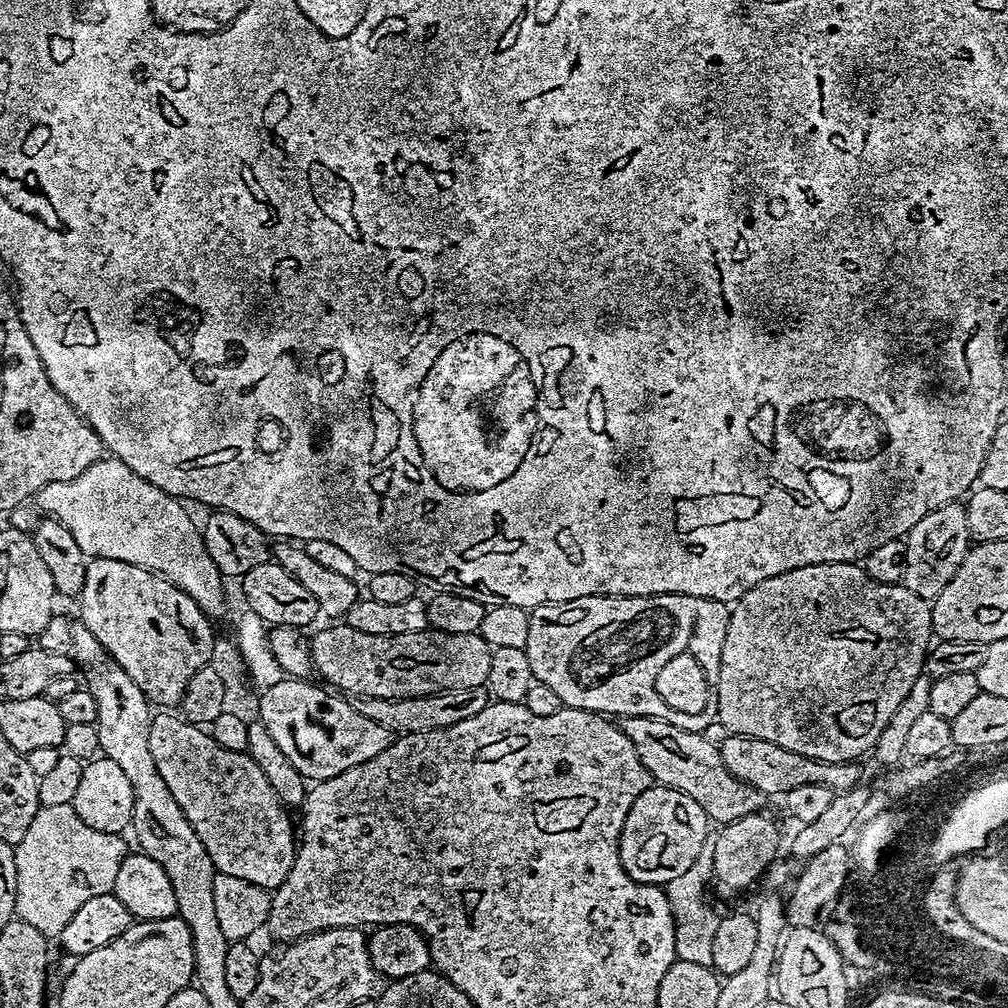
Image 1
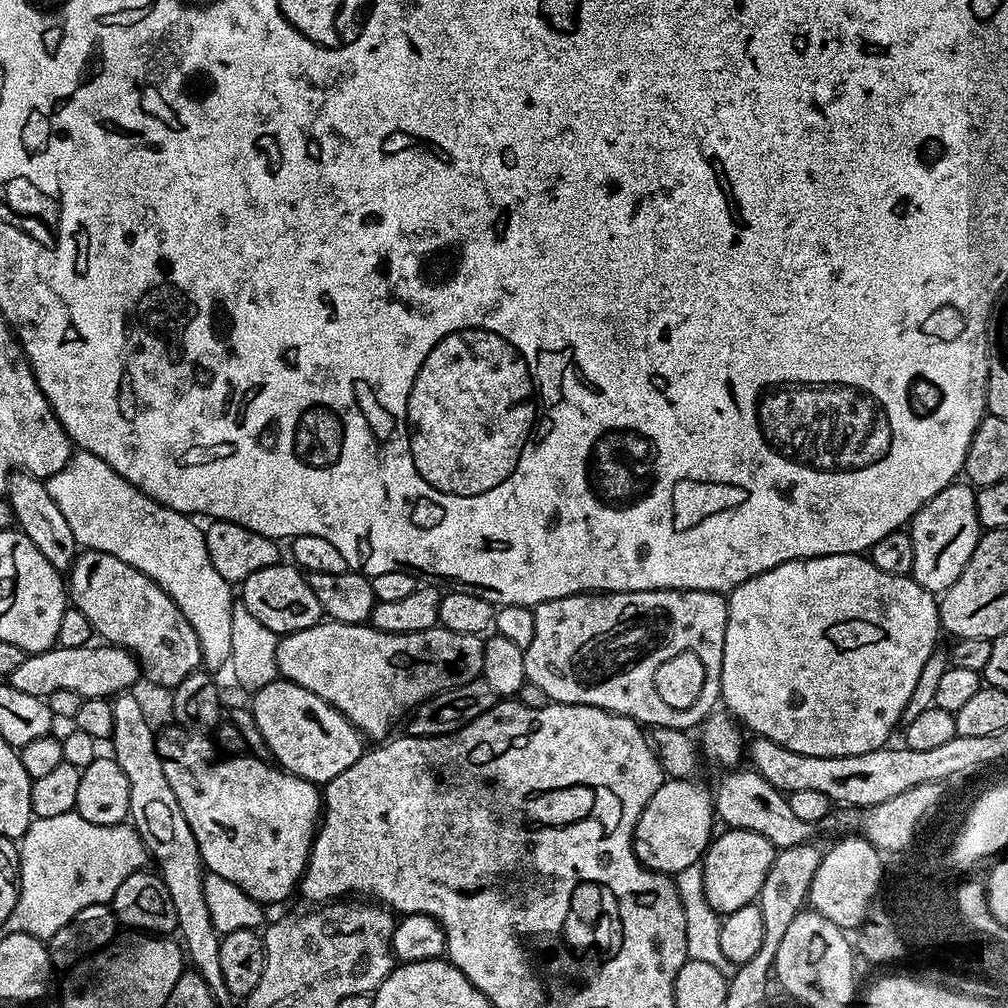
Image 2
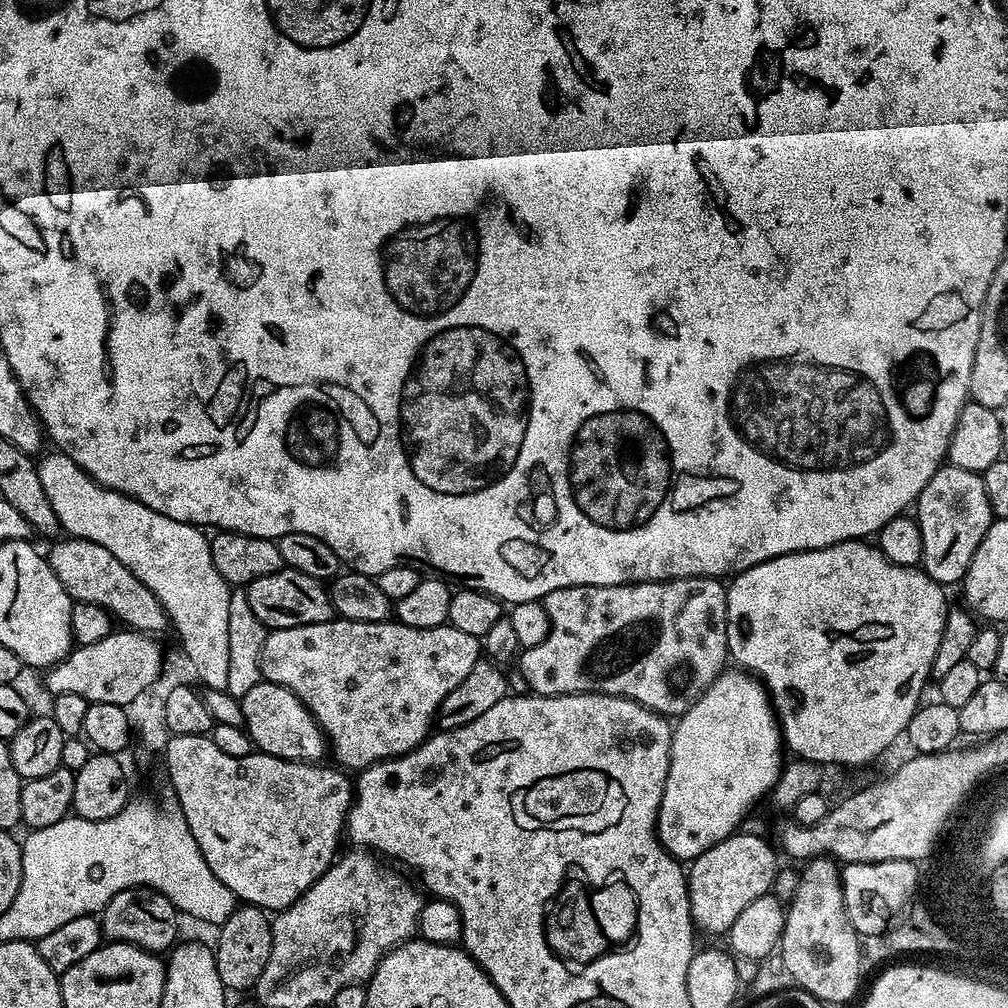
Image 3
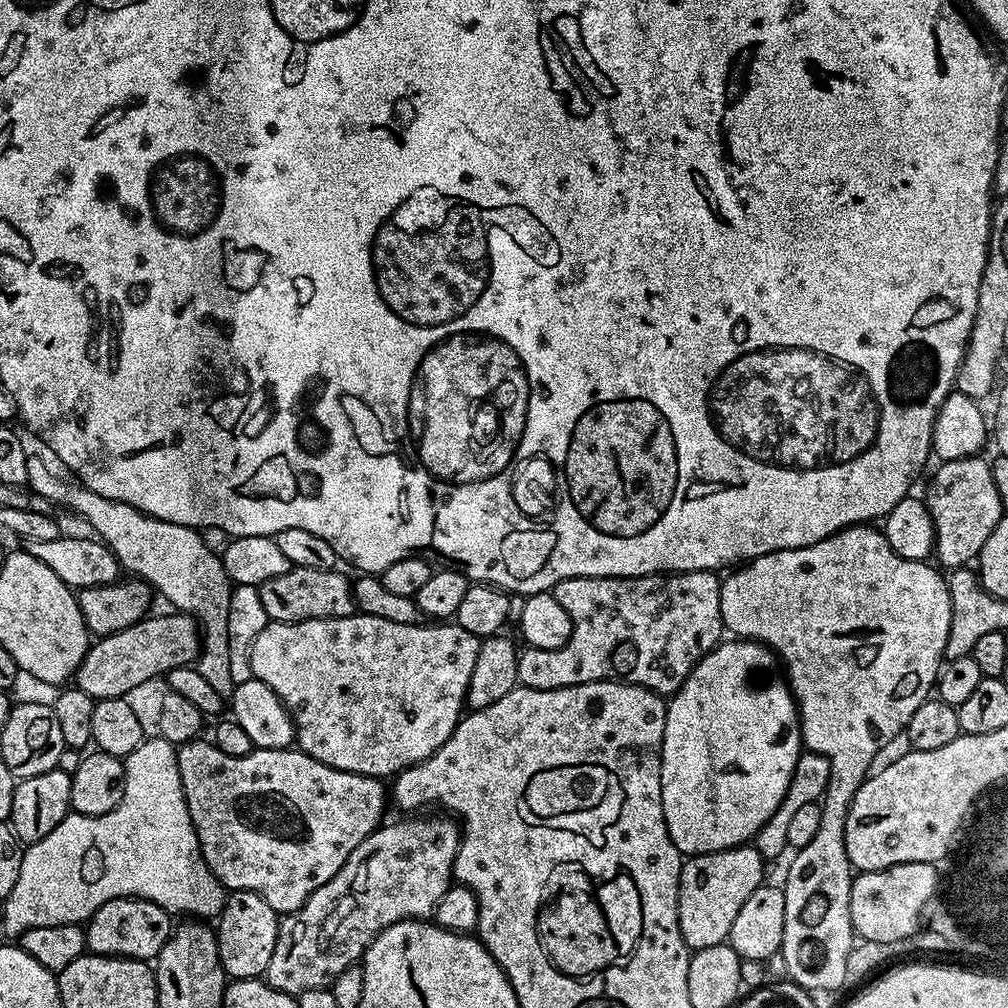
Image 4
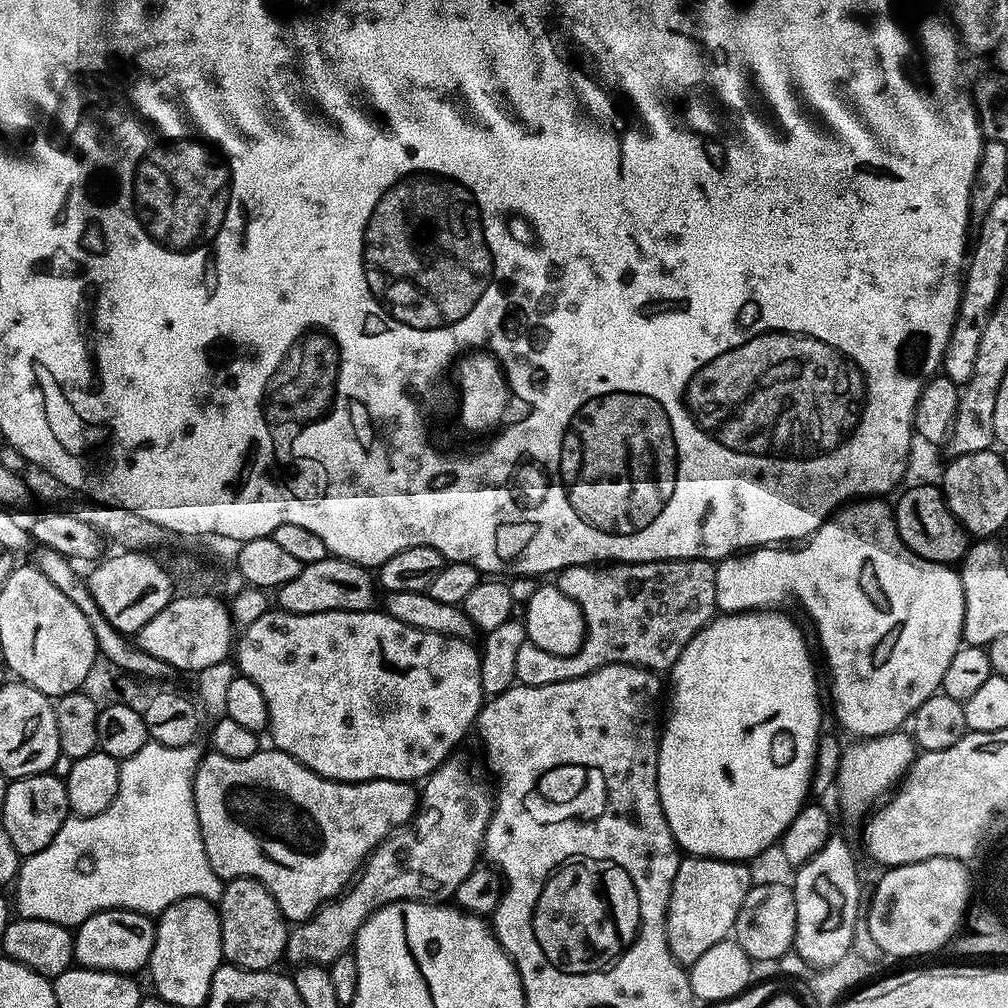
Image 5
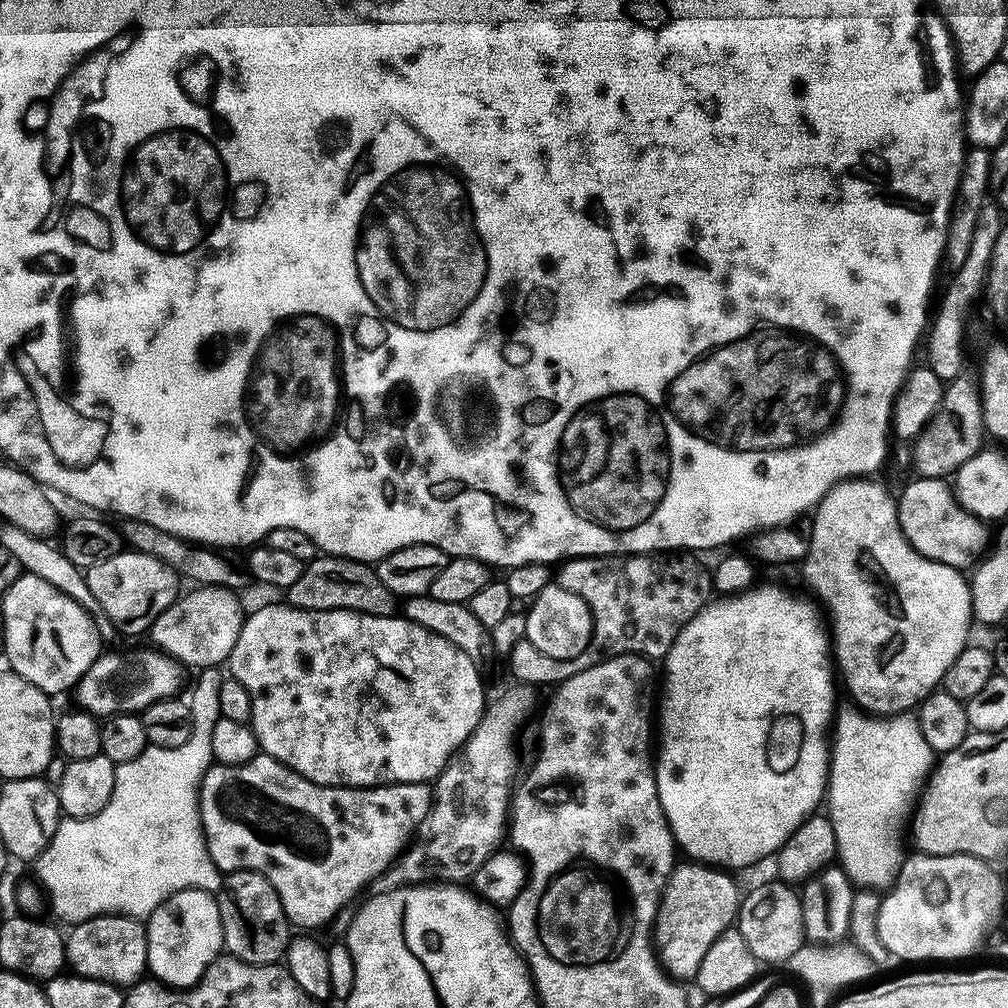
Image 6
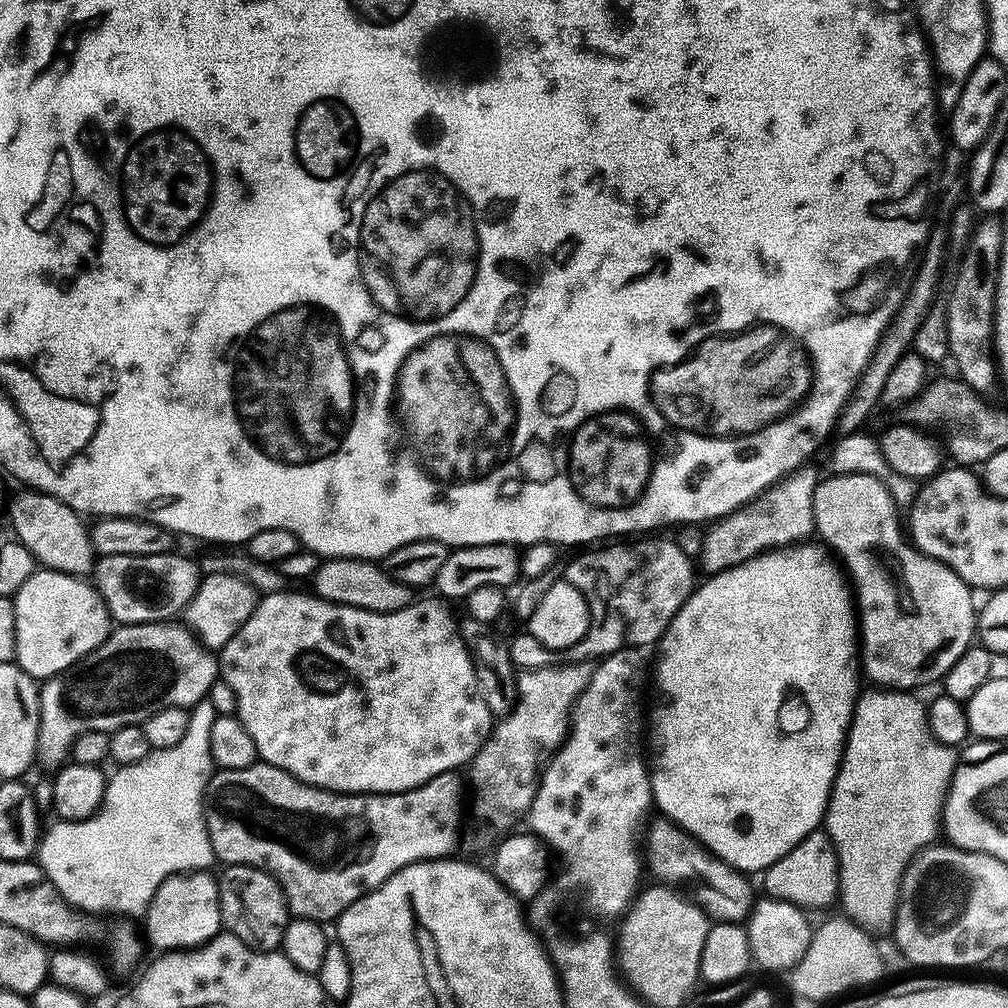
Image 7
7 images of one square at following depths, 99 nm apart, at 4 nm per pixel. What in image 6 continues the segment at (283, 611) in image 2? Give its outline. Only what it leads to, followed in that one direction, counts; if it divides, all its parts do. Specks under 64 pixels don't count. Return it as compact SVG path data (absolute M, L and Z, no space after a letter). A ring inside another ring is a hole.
M317 555L316 559L309 560L302 570L302 578L294 582L286 590L287 603L296 608L306 610L350 610L351 612L364 612L368 616L391 616L397 611L398 598L378 578L375 567L363 560L345 560L343 556Z

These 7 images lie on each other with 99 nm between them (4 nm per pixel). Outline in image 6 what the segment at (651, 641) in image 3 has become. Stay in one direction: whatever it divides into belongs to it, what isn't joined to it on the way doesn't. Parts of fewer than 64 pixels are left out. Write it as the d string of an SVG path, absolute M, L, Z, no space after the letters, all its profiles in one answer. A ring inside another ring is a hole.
M621 554L619 556L577 556L569 558L559 565L558 568L558 583L566 590L570 590L574 594L578 594L590 606L592 611L592 640L586 646L586 650L582 650L582 654L578 654L569 660L562 658L550 658L550 654L542 654L542 650L538 650L538 646L534 646L527 638L519 640L514 646L514 650L507 653L508 668L512 671L512 676L516 680L521 680L519 683L524 686L537 686L536 684L552 684L551 686L559 686L568 680L574 674L578 674L582 670L586 670L590 666L594 666L598 662L607 660L610 656L631 656L639 654L649 658L663 658L668 655L670 646L678 638L678 634L684 628L684 625L696 617L698 612L704 609L705 604L709 603L710 597L713 595L714 589L712 586L712 572L709 569L704 569L704 564L700 560L695 560L695 555L692 554Z

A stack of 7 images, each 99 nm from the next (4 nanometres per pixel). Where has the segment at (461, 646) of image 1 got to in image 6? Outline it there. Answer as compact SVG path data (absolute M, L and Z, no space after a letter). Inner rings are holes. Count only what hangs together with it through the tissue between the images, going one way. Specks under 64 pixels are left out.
M281 602L268 604L257 612L249 611L245 615L238 642L234 642L234 650L227 658L226 668L232 671L229 672L231 679L242 682L250 694L250 727L263 755L274 757L315 784L325 784L331 788L374 788L381 784L422 784L435 781L448 767L452 757L471 740L472 733L480 726L486 707L484 684L480 681L476 663L456 641L448 640L441 632L415 624L403 614L368 616L364 612L350 610L306 610Z

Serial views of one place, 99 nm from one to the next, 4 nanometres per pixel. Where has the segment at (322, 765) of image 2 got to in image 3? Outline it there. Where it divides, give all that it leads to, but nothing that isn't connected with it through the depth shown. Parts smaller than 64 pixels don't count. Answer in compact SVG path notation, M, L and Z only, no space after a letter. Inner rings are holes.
M261 679L239 699L244 719L244 731L253 745L265 756L277 756L283 760L323 761L326 756L326 737L310 710L292 692L282 686Z

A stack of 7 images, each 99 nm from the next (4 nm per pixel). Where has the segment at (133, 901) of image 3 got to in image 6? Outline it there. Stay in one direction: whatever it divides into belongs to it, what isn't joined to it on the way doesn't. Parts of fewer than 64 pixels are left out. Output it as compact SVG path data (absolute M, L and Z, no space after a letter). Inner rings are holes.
M95 916L93 920L84 920L67 933L64 941L66 964L77 976L91 980L101 980L106 984L115 984L121 990L127 990L140 983L148 966L148 933L145 925L135 916Z

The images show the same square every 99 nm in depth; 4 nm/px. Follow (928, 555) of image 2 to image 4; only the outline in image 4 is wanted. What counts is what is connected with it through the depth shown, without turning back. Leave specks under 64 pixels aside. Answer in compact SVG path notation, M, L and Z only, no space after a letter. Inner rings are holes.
M974 455L964 460L943 461L928 484L928 512L933 524L942 525L942 534L937 535L934 545L934 556L948 570L971 565L979 557L982 546L986 546L986 538L990 538L1002 515L998 486L994 486L989 461L980 459L984 458Z

